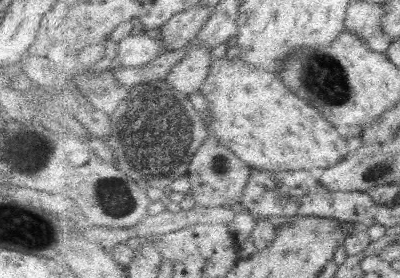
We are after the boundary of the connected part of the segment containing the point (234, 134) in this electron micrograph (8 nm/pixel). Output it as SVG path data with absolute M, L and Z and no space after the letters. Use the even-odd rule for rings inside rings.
M224 56L213 61L200 92L207 98L209 112L211 112L213 121L210 131L218 137L219 142L228 146L254 169L276 172L312 170L312 168L327 169L338 164L350 152L346 139L342 138L336 126L324 120L318 108L298 98L274 74L254 68L240 56L232 59Z

